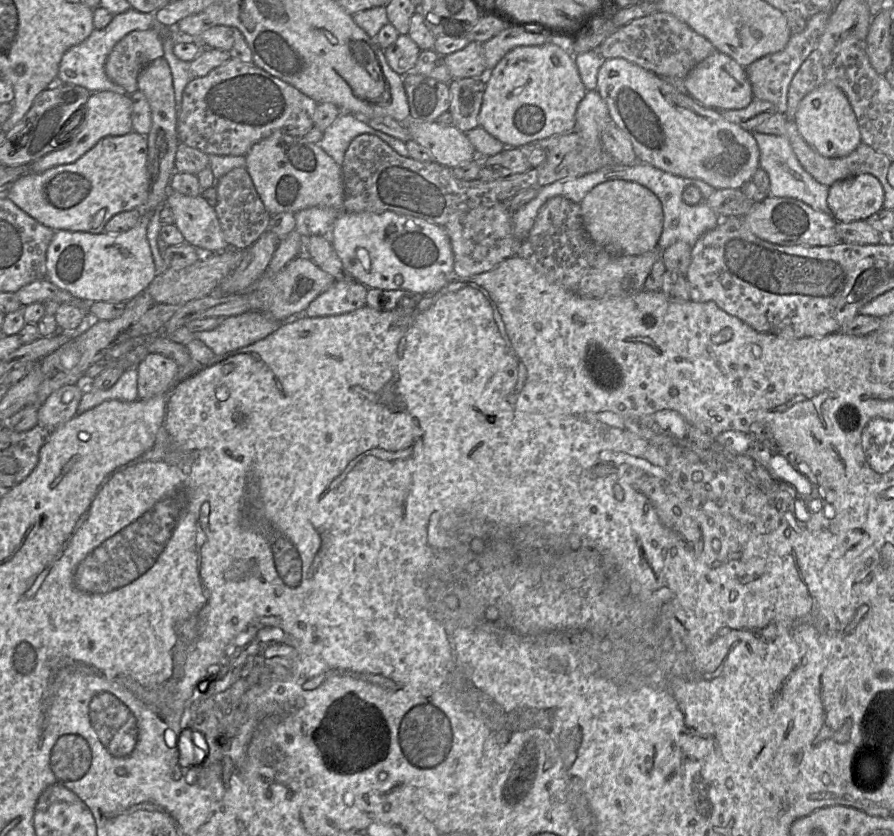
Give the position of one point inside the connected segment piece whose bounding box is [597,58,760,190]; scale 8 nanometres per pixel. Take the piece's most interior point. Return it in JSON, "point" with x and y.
{"point":[669,130]}

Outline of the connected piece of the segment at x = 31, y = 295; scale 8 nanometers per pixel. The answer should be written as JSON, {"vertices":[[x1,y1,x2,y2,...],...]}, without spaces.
{"vertices":[[47,278,35,280,21,287,16,293,22,307,32,303,42,303,51,299,58,303,68,303,77,307,81,307,88,314,89,302,73,296,66,290,63,290]]}

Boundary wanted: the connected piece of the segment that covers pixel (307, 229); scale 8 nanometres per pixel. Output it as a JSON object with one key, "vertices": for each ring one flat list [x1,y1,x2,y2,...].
{"vertices":[[310,207,294,213,295,230,304,238,313,235,328,236,342,210,329,207]]}

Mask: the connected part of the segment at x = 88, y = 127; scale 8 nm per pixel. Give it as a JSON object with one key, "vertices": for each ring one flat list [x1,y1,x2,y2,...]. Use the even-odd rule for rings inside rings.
{"vertices":[[111,91,92,93,84,105,85,120,81,131,72,143,64,149,48,153,29,164,31,173,42,173,52,167,71,164,92,149,101,139,107,136,123,136,133,130,131,95,121,95]]}

